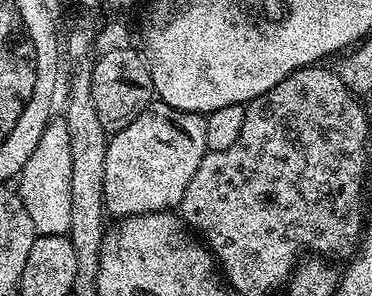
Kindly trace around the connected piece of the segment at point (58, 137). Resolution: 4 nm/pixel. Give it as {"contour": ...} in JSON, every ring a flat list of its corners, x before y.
{"contour":[[62,118,48,123,37,142,37,150,25,162,17,177,17,195,23,201,25,210,33,222,36,233,41,236,67,236,71,231,71,179,73,178,73,158,69,150,69,130]]}

